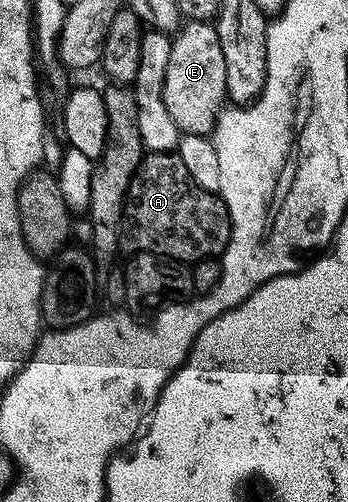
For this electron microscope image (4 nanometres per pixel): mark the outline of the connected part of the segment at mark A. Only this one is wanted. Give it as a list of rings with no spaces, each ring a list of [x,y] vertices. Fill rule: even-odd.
[[[147,151],[127,186],[121,247],[130,254],[151,252],[168,260],[195,262],[221,257],[229,241],[230,212],[222,197],[201,188],[173,151]]]

